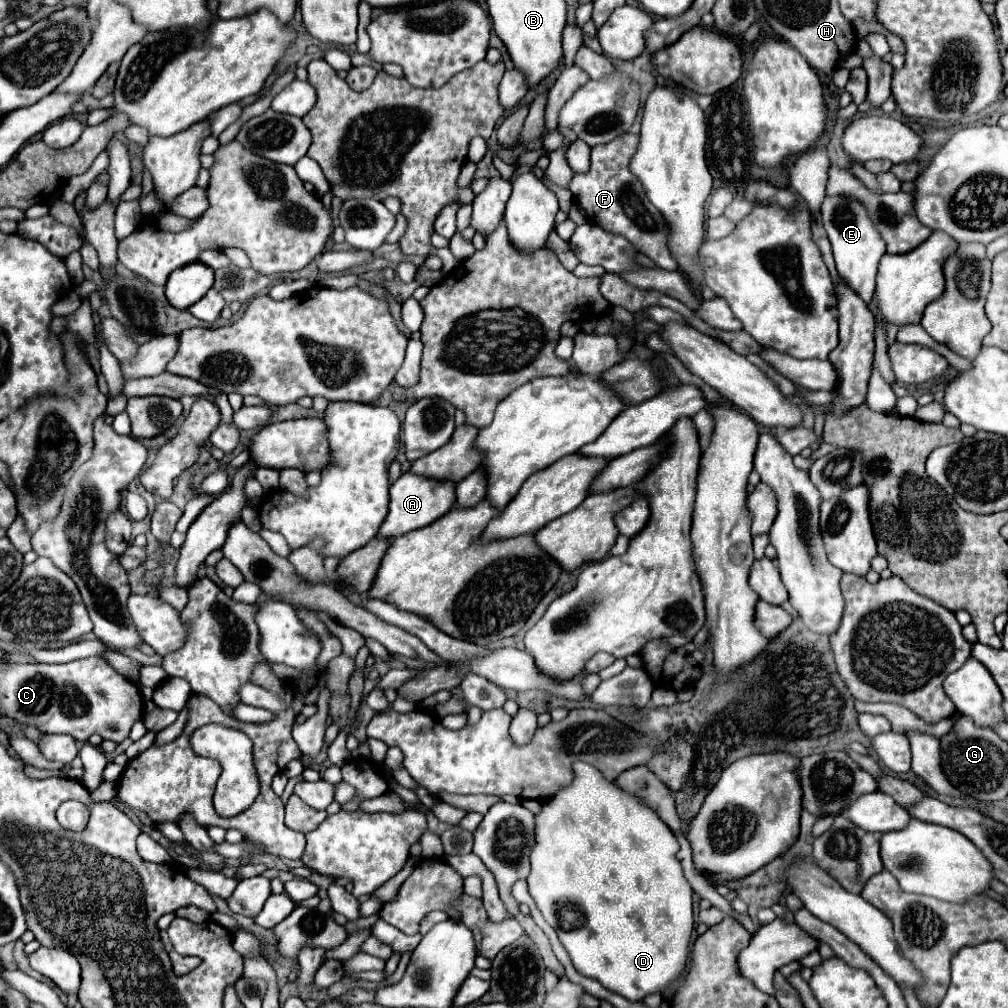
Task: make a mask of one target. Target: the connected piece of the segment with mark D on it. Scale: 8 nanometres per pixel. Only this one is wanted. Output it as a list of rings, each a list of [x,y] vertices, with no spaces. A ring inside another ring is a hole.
[[[585,762],[573,764],[573,782],[565,788],[559,788],[553,796],[549,796],[549,800],[541,802],[541,812],[535,814],[535,846],[529,856],[531,872],[527,876],[527,886],[529,886],[531,898],[535,900],[545,922],[555,928],[555,932],[557,932],[563,948],[567,950],[569,958],[573,960],[573,966],[577,968],[577,972],[599,980],[605,988],[625,996],[631,1002],[641,1002],[647,994],[661,992],[665,986],[669,986],[675,978],[679,978],[685,972],[685,962],[689,958],[689,938],[695,928],[695,918],[693,918],[693,904],[691,904],[693,890],[691,890],[691,884],[687,882],[687,878],[683,876],[683,868],[681,868],[681,862],[677,860],[677,852],[679,852],[679,842],[677,842],[675,834],[669,830],[669,826],[657,816],[657,812],[653,812],[649,806],[641,804],[641,800],[637,800],[637,796],[629,796],[629,792],[621,792],[621,788],[617,788],[617,784],[605,780],[605,776],[601,776],[601,772],[597,772],[597,768],[593,768],[591,764],[585,764]],[[565,912],[571,912],[573,916],[569,920],[565,920],[561,916]]]

